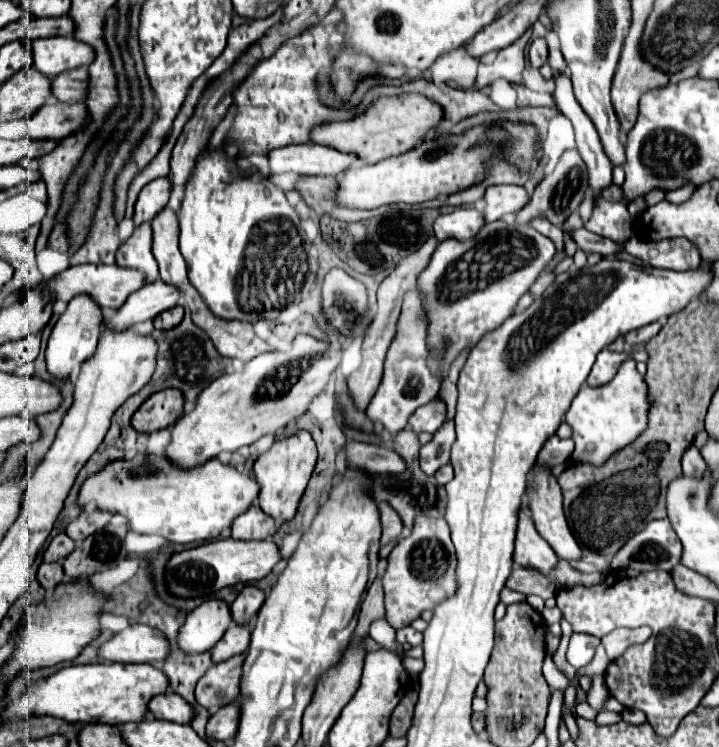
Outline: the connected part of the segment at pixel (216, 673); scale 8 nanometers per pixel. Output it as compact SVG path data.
M237 654L229 660L223 660L215 664L197 684L195 696L197 702L205 708L209 708L211 714L217 712L217 708L231 704L239 696L239 682L241 682L241 666L243 666L245 654Z

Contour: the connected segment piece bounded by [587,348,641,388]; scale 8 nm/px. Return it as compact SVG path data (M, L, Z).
M637 348L637 350L625 350L625 352L619 352L619 354L617 354L617 352L611 352L611 350L599 352L597 362L593 364L593 370L591 370L589 378L587 378L587 384L593 386L593 388L607 384L607 382L617 374L619 366L621 366L625 360L629 360L629 356L639 362L641 348Z

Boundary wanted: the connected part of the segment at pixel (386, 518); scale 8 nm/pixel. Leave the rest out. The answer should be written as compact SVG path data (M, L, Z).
M381 502L379 504L379 512L381 512L381 522L383 522L383 536L381 536L381 544L389 544L391 540L399 538L401 536L401 530L403 530L403 522L399 518L399 514L389 508L387 502Z

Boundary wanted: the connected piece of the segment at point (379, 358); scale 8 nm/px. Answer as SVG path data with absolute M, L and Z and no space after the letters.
M431 236L417 252L409 254L407 258L403 258L399 262L399 266L381 282L379 286L379 292L377 292L377 314L365 334L365 340L363 340L363 362L359 366L359 370L355 370L351 376L349 376L349 390L355 398L355 404L359 410L365 410L367 404L371 402L373 394L377 392L379 388L379 382L381 382L381 376L383 376L383 362L385 362L385 354L387 354L387 348L393 340L393 332L395 332L395 326L397 326L397 316L401 312L401 300L403 300L403 294L407 290L413 290L417 286L417 278L419 274L427 268L435 248L437 248L439 240L435 236Z

